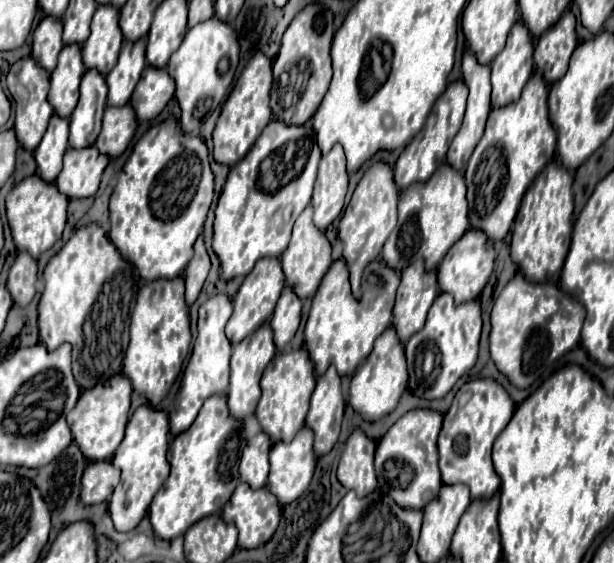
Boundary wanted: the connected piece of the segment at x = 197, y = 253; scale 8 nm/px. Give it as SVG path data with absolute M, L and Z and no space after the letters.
M200 235L194 243L194 257L190 259L186 271L184 271L184 281L186 281L186 303L192 305L204 285L204 279L210 271L210 257L204 247L204 237Z

